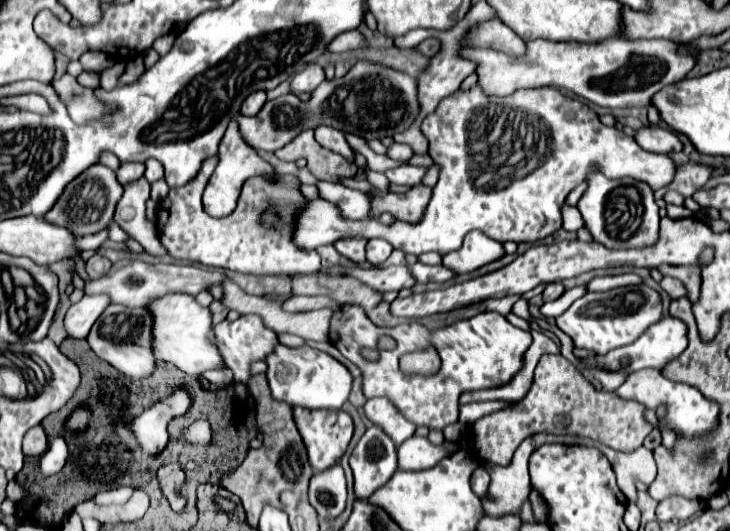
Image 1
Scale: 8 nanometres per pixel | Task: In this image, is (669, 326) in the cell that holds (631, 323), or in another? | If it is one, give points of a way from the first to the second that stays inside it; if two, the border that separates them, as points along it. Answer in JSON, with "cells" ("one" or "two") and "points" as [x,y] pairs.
{"cells":"two","points":[[618,348],[634,343],[636,339],[639,339],[648,330],[648,327],[655,325],[660,319],[663,319],[663,316]]}

